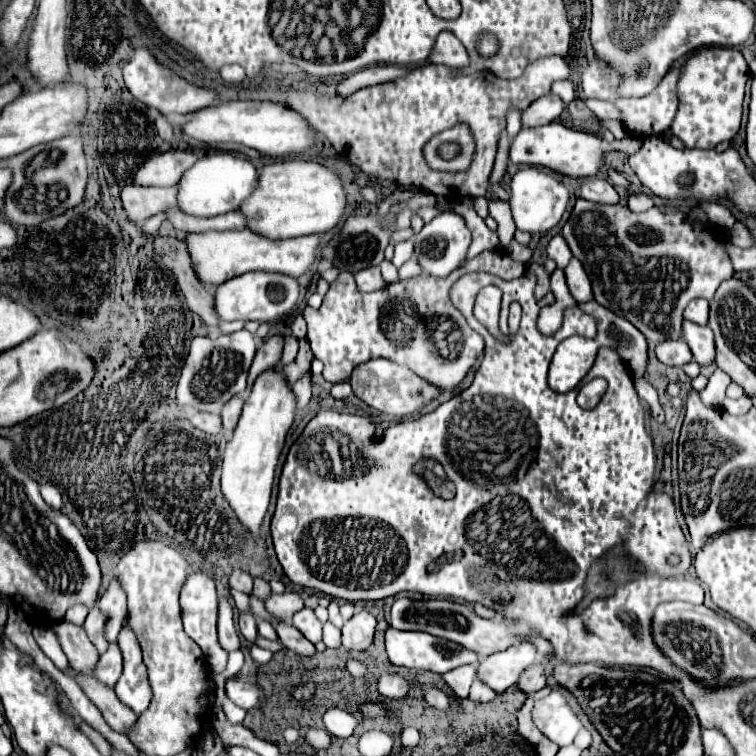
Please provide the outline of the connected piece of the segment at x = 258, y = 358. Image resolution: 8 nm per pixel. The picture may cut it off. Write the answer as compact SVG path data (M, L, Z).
M271 337L267 343L263 343L259 349L257 349L257 355L253 359L253 365L249 369L249 379L247 379L247 389L245 389L245 397L249 395L255 379L267 371L267 369L273 369L279 359L281 359L281 351L283 351L283 337Z

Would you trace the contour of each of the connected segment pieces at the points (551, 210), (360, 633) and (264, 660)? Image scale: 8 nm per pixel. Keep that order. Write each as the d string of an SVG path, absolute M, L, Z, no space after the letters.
M523 167L511 179L509 205L511 205L513 219L515 219L515 225L519 231L545 233L545 231L553 229L561 221L567 203L569 203L567 187L559 179L555 179L549 171L541 171L539 167Z
M369 611L355 613L345 625L343 625L343 647L347 651L365 651L373 643L375 635L375 617Z
M256 644L251 646L249 652L251 658L257 666L267 664L271 660L271 651L263 649Z

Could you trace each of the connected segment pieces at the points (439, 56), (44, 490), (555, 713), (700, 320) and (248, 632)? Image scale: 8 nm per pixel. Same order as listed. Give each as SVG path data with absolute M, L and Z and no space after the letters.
M443 31L437 37L435 49L433 49L429 61L431 63L453 65L453 67L469 67L469 63L471 63L469 61L469 53L461 45L461 41L453 33L449 33L449 31Z
M51 483L41 485L41 495L43 495L43 499L45 499L51 507L61 509L61 493L57 491L57 487L55 487L55 485L51 485Z
M553 691L535 703L533 721L541 733L555 741L559 747L573 743L577 731L583 727L581 719L559 691Z
M693 299L685 307L683 317L697 323L697 325L707 325L707 313L709 313L709 303L705 299Z
M241 613L239 615L239 631L249 643L255 643L255 639L257 639L257 619L251 613Z

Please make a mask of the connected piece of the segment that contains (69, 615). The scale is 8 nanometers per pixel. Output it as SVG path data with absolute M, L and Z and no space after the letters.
M73 605L67 613L65 613L65 621L69 623L75 623L75 625L83 625L85 617L87 617L87 607L81 607L81 605Z

